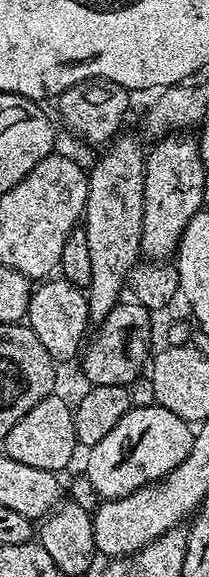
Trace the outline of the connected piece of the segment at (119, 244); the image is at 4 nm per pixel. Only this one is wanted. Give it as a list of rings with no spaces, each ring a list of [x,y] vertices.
[[[117,135],[103,150],[104,154],[95,158],[88,173],[88,198],[84,204],[82,227],[86,231],[86,243],[90,246],[90,283],[86,287],[88,294],[88,320],[98,323],[110,315],[110,311],[122,300],[126,282],[141,260],[140,243],[142,237],[142,211],[144,210],[144,163],[145,146],[140,146],[132,137]]]

